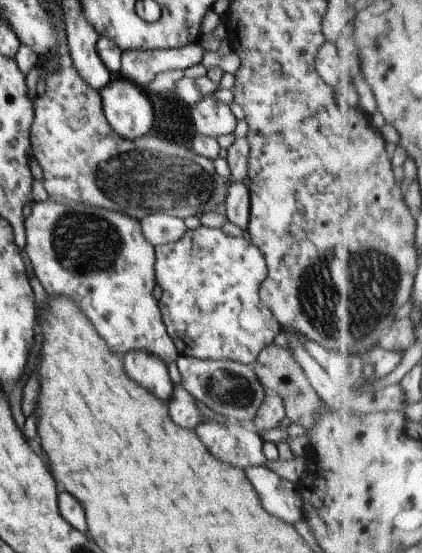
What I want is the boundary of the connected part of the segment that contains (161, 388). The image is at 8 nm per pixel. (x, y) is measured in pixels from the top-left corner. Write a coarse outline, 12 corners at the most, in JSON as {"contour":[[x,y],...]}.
{"contour":[[143,351],[124,355],[124,372],[162,402],[176,386],[167,366]]}

